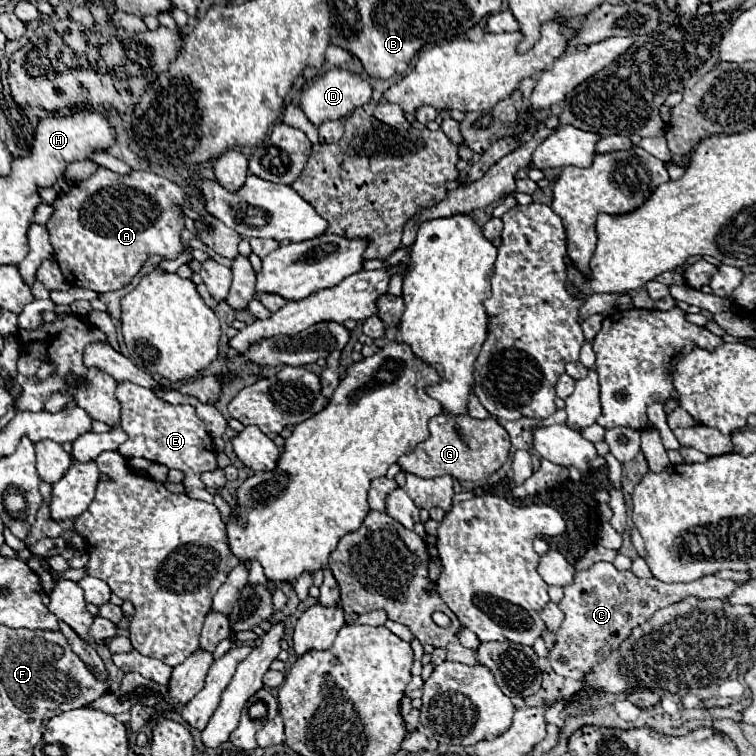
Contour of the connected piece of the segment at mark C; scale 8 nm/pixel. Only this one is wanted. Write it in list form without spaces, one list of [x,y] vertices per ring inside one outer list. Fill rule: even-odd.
[[[595,563],[593,567],[575,573],[571,585],[565,587],[565,597],[559,609],[565,613],[561,627],[555,631],[555,645],[549,649],[551,669],[561,677],[585,679],[595,665],[605,661],[611,651],[617,651],[637,625],[647,623],[655,611],[679,603],[687,597],[721,599],[737,587],[733,581],[705,577],[693,583],[661,583],[659,579],[639,579],[633,571],[617,571],[611,563]]]

